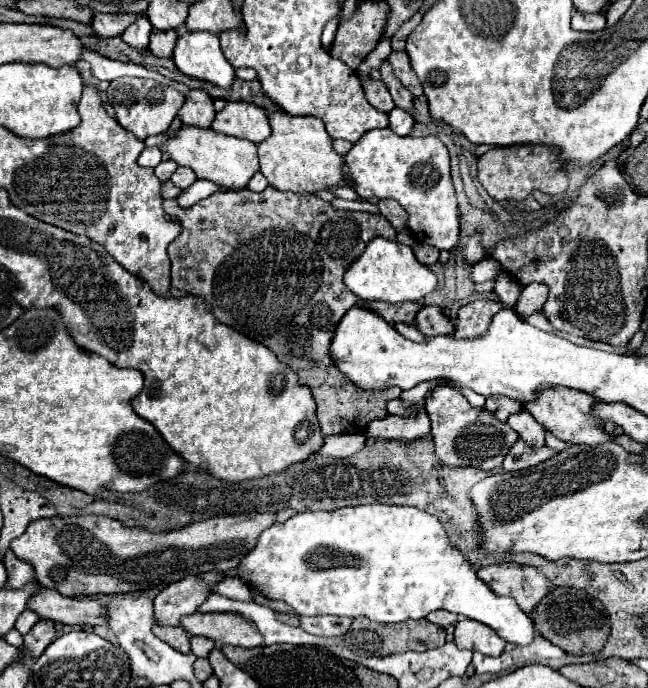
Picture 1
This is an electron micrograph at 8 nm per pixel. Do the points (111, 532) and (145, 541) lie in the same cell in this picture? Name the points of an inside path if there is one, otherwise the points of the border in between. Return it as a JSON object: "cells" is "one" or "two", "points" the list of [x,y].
{"cells":"one","points":[[124,552]]}

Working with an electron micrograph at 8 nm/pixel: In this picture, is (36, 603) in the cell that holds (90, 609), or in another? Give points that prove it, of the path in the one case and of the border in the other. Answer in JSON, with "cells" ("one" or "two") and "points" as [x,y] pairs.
{"cells":"one","points":[[43,609]]}

